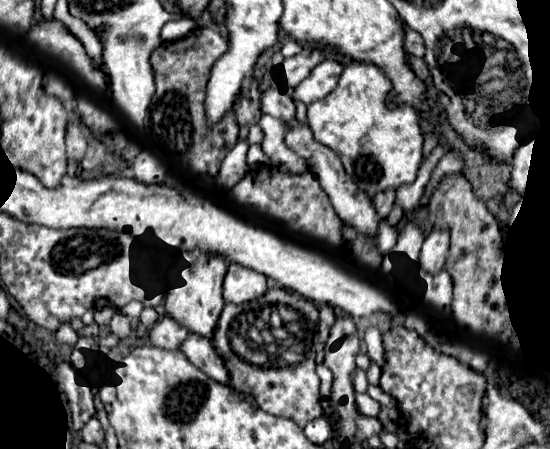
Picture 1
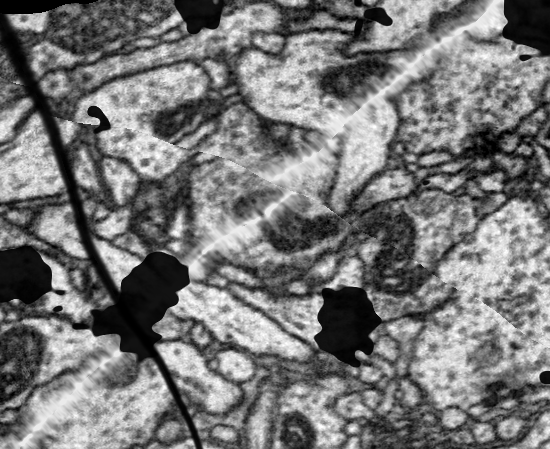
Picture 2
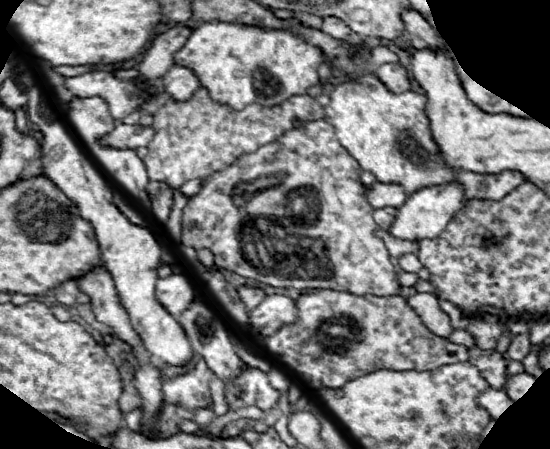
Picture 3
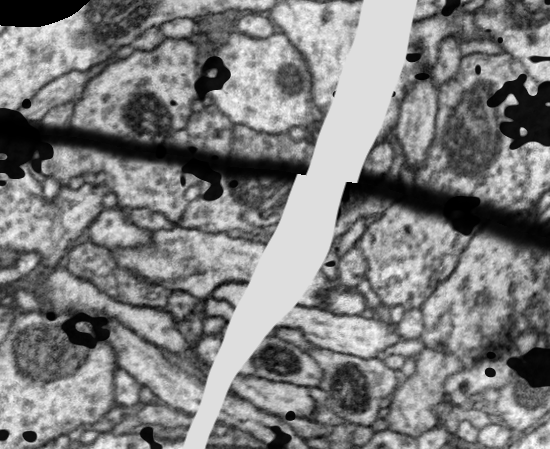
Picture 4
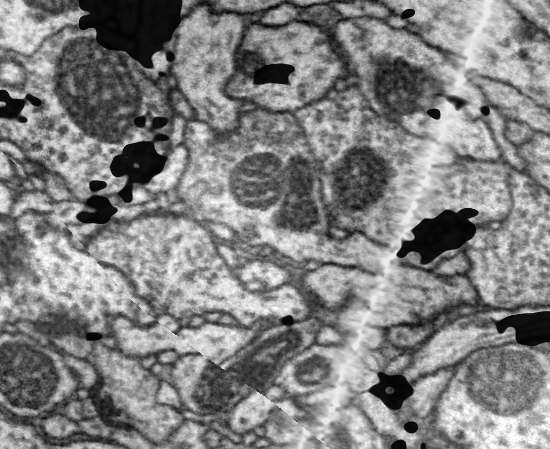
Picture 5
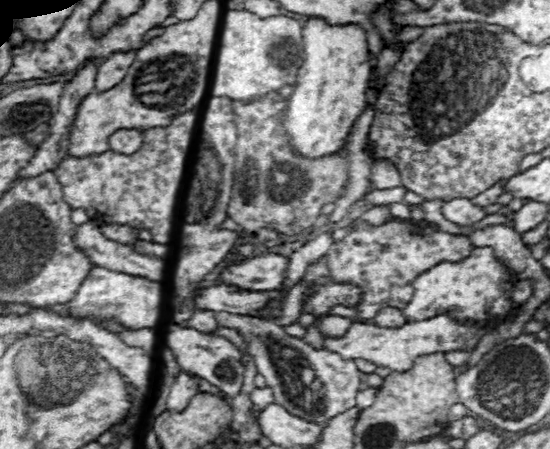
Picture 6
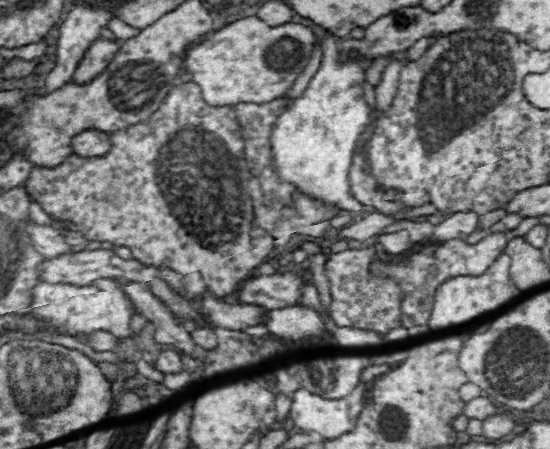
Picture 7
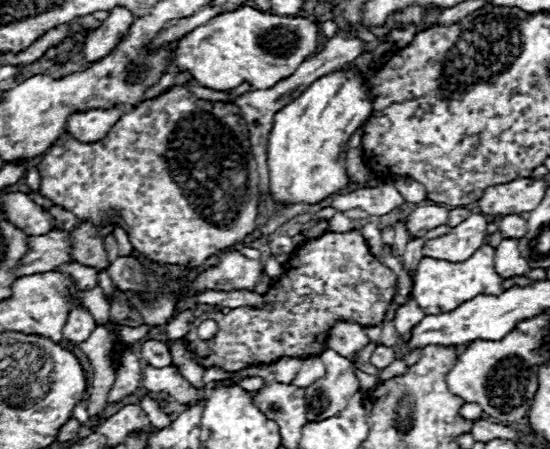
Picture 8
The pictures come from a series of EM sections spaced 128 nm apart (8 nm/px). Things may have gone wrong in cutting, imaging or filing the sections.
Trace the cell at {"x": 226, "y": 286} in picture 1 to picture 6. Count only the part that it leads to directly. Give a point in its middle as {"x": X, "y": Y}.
{"x": 267, "y": 273}

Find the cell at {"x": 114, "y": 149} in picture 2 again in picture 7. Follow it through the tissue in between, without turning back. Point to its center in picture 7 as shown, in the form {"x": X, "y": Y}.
{"x": 137, "y": 83}

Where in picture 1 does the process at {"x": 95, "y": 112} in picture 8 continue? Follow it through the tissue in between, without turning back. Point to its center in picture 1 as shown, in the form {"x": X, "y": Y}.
{"x": 326, "y": 77}

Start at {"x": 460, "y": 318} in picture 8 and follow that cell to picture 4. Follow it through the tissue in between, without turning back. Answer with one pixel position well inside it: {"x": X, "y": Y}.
{"x": 358, "y": 338}

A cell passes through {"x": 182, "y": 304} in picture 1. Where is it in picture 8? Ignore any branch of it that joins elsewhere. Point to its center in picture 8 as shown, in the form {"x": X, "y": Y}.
{"x": 40, "y": 304}

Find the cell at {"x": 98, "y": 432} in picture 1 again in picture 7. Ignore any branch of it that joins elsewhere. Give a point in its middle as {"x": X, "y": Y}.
{"x": 497, "y": 426}

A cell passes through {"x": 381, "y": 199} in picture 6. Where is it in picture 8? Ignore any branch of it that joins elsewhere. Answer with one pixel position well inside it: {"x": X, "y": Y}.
{"x": 307, "y": 150}

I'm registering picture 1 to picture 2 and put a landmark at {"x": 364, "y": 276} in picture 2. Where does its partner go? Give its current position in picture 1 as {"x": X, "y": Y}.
{"x": 247, "y": 294}

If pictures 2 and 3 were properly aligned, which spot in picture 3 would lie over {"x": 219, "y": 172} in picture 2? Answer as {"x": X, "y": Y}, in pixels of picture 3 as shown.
{"x": 264, "y": 149}

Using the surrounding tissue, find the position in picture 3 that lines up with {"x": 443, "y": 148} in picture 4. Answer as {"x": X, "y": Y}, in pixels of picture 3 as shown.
{"x": 463, "y": 226}

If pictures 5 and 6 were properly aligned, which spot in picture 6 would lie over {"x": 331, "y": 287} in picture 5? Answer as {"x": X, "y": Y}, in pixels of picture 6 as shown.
{"x": 206, "y": 283}

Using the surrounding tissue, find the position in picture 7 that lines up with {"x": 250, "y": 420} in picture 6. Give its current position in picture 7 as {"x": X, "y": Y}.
{"x": 270, "y": 397}

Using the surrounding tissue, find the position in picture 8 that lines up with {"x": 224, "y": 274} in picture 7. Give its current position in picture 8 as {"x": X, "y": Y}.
{"x": 209, "y": 260}

